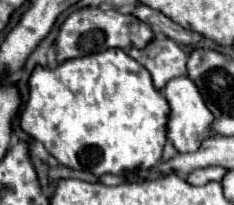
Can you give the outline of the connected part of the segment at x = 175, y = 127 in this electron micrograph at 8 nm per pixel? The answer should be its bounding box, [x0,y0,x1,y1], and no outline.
[163,75,213,153]

